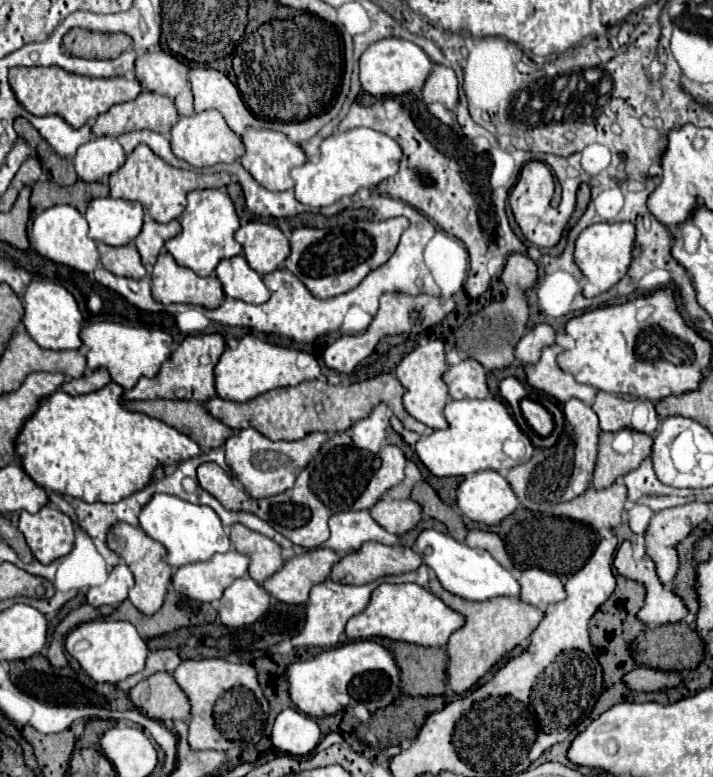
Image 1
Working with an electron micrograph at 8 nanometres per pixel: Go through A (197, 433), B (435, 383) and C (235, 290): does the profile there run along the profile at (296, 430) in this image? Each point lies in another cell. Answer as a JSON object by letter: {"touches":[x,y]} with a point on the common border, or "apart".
{"A":{"touches":[217,418]},"B":{"touches":[405,407]},"C":"apart"}

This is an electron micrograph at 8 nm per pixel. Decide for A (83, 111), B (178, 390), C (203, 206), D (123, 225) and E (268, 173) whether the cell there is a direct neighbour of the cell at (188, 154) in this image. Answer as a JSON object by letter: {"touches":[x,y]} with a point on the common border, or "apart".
{"A":"apart","B":"apart","C":"apart","D":"apart","E":{"touches":[244,146]}}

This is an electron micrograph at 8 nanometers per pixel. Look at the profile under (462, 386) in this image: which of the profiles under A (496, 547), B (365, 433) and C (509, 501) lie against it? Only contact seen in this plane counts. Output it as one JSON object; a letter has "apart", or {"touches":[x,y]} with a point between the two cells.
{"A":"apart","B":"apart","C":"apart"}

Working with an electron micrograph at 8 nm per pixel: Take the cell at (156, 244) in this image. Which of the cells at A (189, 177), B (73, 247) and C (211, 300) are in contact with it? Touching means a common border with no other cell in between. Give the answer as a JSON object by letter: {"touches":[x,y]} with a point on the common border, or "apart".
{"A":{"touches":[160,222]},"B":"apart","C":{"touches":[155,259]}}

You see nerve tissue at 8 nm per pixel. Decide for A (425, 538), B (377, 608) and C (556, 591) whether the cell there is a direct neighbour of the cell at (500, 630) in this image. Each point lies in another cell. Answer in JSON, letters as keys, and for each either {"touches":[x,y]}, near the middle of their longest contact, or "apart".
{"A":{"touches":[467,598]},"B":{"touches":[453,610]},"C":{"touches":[531,603]}}

